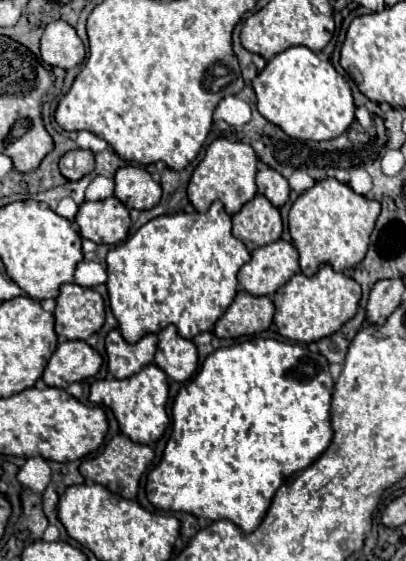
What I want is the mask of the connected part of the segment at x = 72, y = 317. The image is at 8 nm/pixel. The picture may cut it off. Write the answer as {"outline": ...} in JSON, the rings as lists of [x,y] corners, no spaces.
{"outline":[[[68,283],[60,289],[54,317],[58,335],[84,341],[104,325],[104,299],[94,289]]]}

